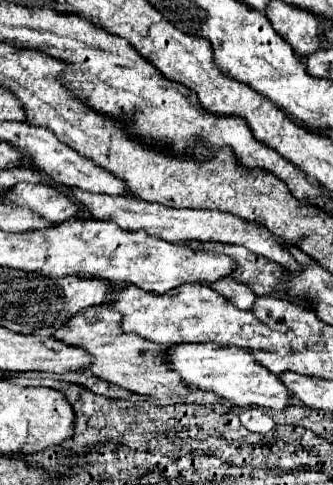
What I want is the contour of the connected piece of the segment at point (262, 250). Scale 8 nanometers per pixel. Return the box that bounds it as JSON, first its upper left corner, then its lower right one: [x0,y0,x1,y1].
[71,190,299,272]

